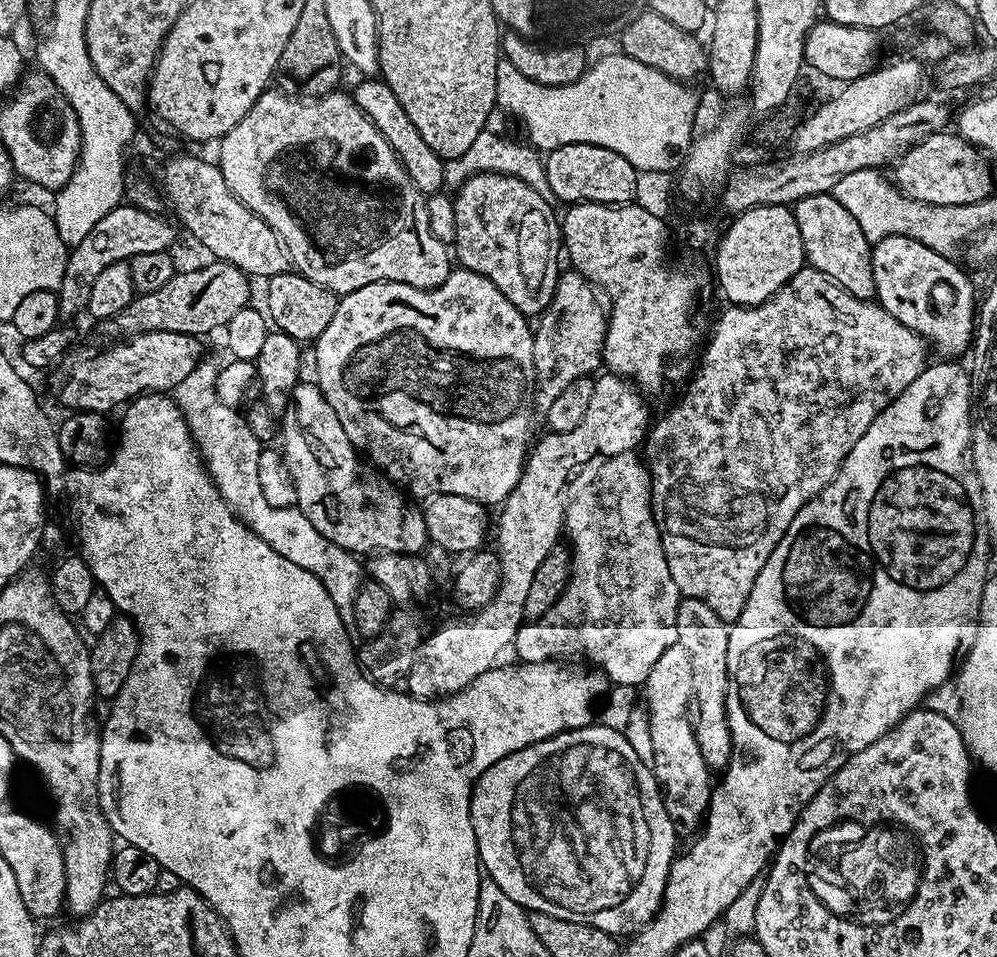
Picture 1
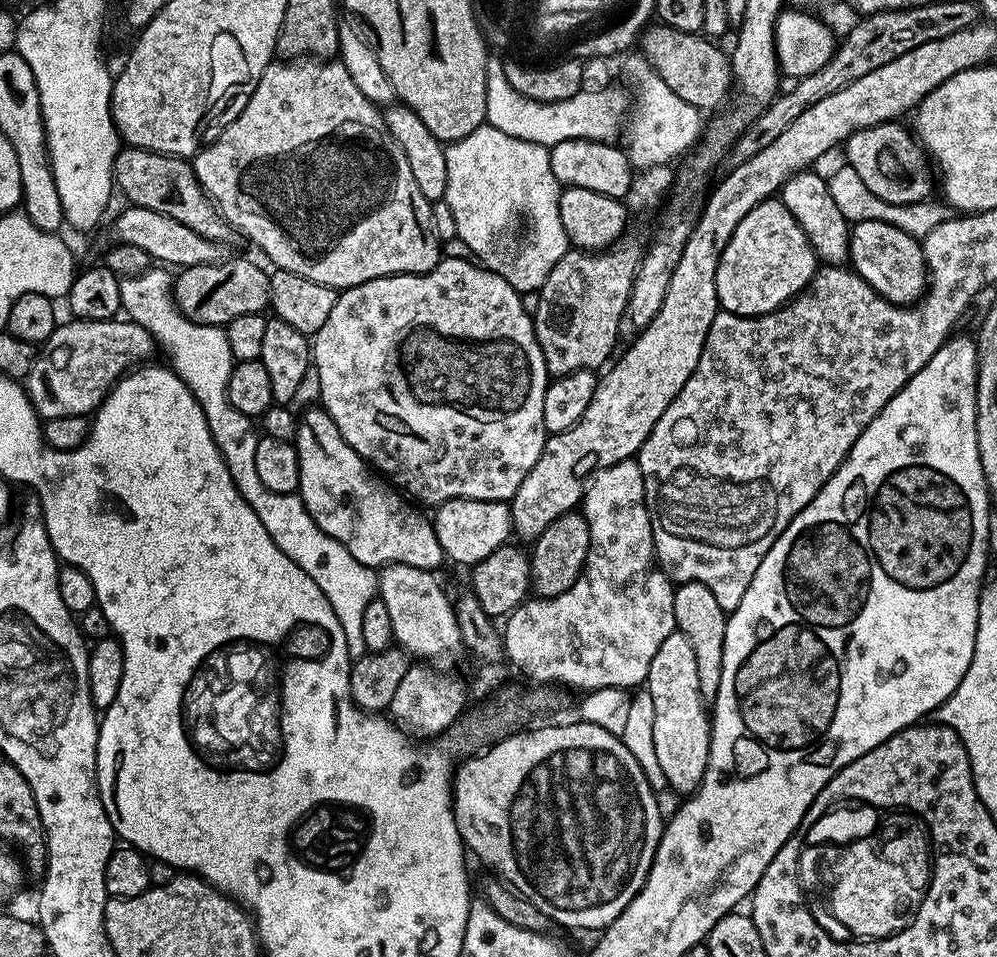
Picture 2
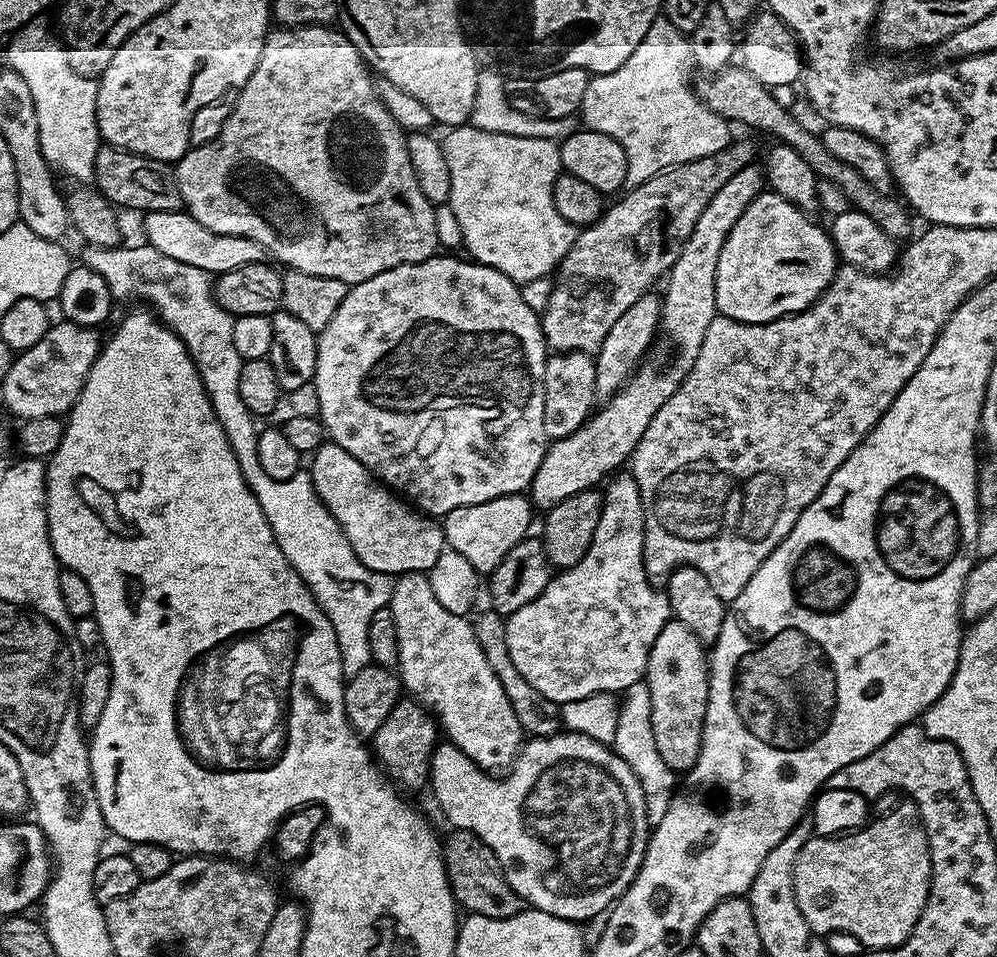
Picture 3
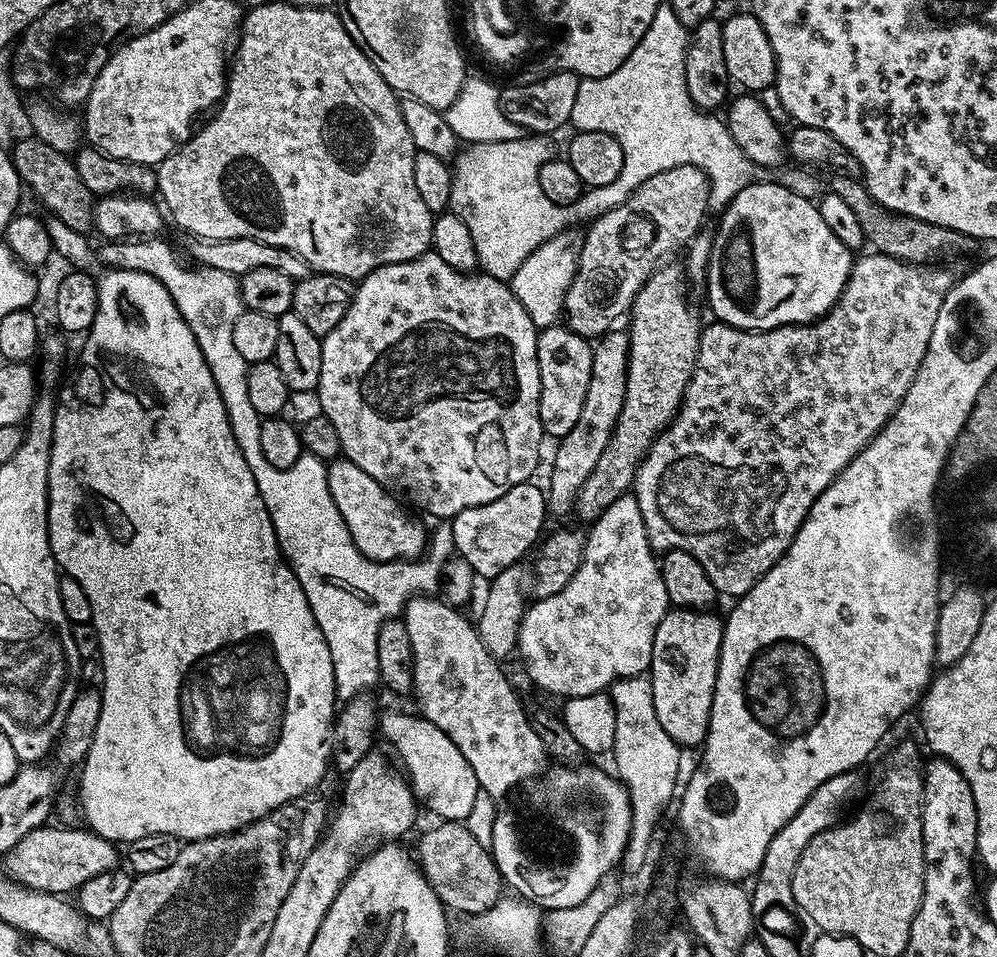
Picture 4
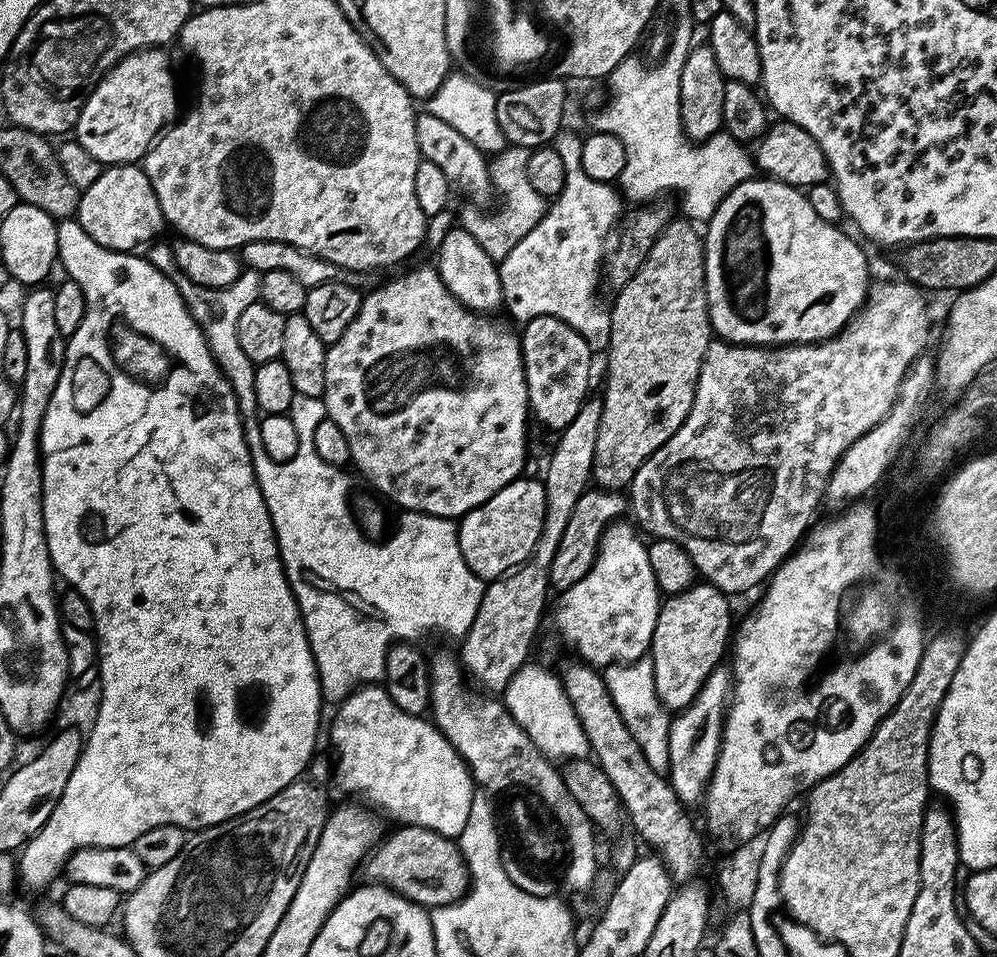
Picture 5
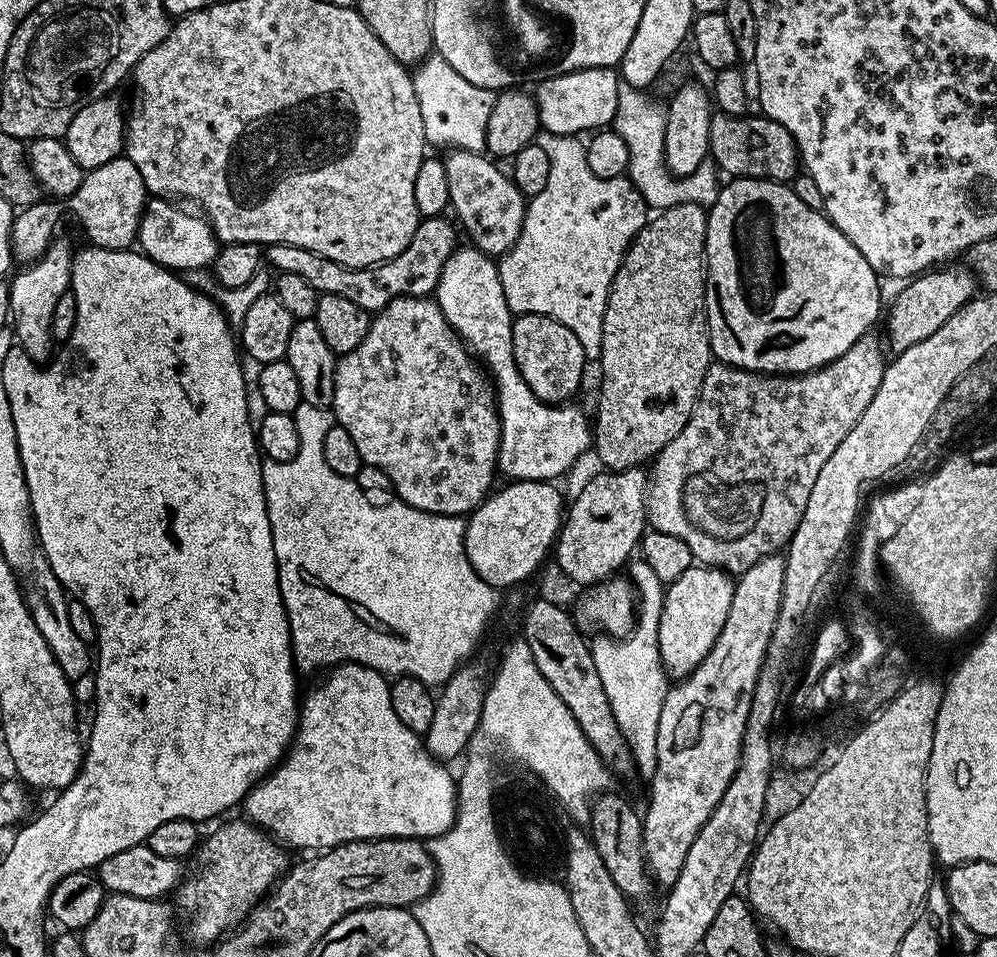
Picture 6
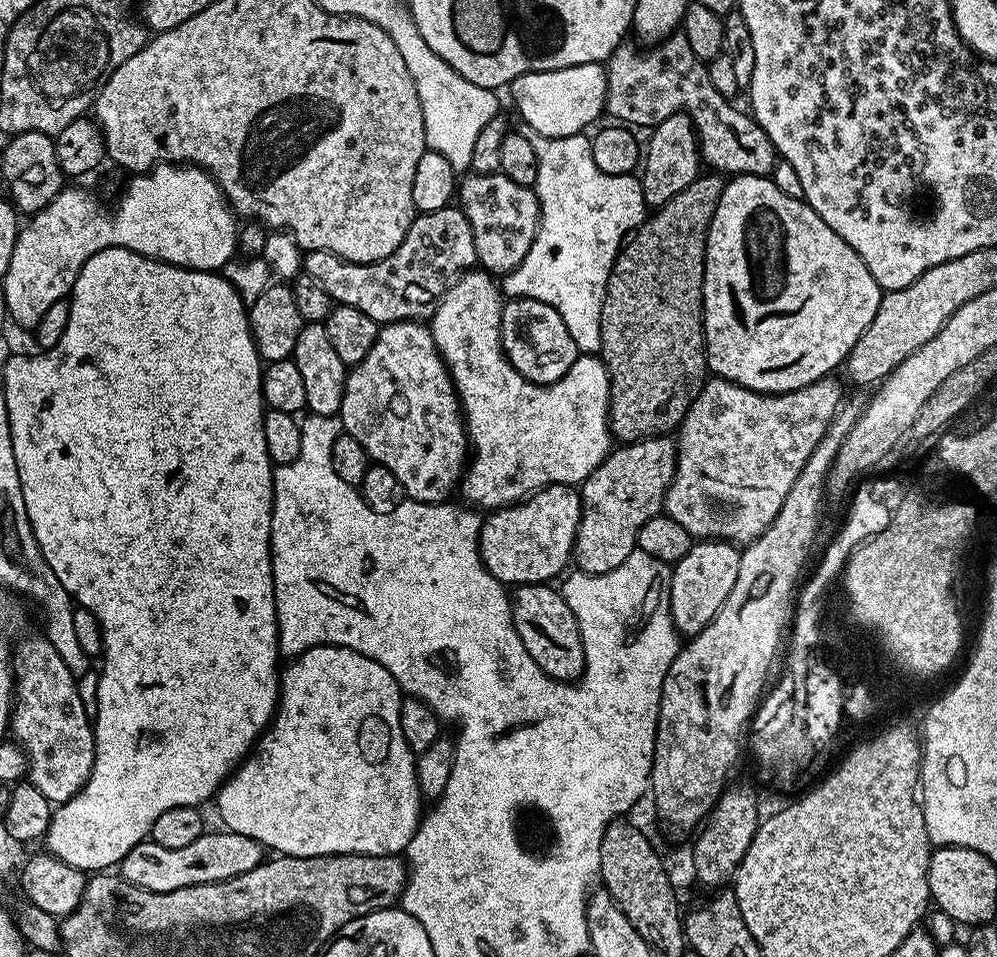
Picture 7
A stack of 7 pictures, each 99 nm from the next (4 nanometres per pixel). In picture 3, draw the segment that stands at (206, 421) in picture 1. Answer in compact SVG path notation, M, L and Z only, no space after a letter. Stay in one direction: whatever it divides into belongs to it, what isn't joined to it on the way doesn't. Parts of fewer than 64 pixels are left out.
M140 242L137 248L93 248L91 246L83 249L83 267L94 270L106 278L106 286L110 286L110 294L113 301L120 302L129 296L132 300L149 300L153 304L155 315L163 323L167 324L182 343L188 348L200 377L204 380L204 389L208 391L208 397L212 399L214 414L234 450L234 458L238 458L238 466L242 470L242 478L250 486L254 498L258 498L258 506L262 506L262 514L266 514L266 522L270 522L270 530L290 566L306 582L306 586L312 591L312 596L318 602L320 609L330 618L330 626L334 626L334 634L338 638L338 650L340 661L345 677L358 674L371 661L370 646L368 645L368 631L370 630L370 618L378 614L378 610L387 608L392 597L393 577L378 570L370 570L354 554L350 542L344 536L344 531L338 526L338 522L330 514L330 510L318 498L318 494L312 485L312 477L307 471L302 470L294 474L289 480L275 480L258 466L258 442L256 433L258 431L257 417L246 410L246 402L242 402L242 394L238 394L238 374L242 363L238 350L234 350L234 326L233 317L216 300L214 295L214 280L211 275L198 266L186 266L186 262L178 262L162 254L162 250L154 250L148 243Z

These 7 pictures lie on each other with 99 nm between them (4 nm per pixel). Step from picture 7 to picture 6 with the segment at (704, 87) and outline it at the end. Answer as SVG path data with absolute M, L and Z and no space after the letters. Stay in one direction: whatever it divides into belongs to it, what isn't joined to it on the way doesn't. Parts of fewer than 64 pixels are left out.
M722 111L713 115L708 150L715 167L721 173L729 172L727 175L732 178L791 181L798 172L798 153L794 138L788 133L786 126L763 114L752 115L728 116Z

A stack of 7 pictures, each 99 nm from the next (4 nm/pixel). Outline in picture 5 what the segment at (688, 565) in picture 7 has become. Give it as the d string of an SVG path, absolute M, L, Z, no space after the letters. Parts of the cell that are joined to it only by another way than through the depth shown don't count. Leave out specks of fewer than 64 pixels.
M697 582L685 592L669 595L660 605L654 626L650 659L654 686L665 709L679 710L690 706L702 690L706 678L725 659L734 632L729 597L713 584Z

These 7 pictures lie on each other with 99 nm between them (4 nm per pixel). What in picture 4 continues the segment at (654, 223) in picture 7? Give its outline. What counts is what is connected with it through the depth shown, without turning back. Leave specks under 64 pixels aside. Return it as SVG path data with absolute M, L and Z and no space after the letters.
M665 263L663 266L657 267L656 271L649 276L648 281L642 286L642 290L638 290L638 294L634 298L630 309L630 317L632 316L632 328L630 327L630 351L628 353L628 373L626 374L626 398L622 402L622 410L620 417L616 423L616 428L612 431L610 442L606 446L606 450L602 450L602 458L598 458L598 463L594 465L594 470L590 470L590 478L586 478L586 482L582 482L582 490L578 490L578 498L574 507L574 516L585 522L597 520L609 508L609 506L618 502L618 498L622 498L636 483L636 471L640 468L640 463L644 461L644 455L652 448L652 443L660 436L661 432L676 419L676 413L680 410L680 404L684 400L684 391L688 389L690 378L694 374L694 366L698 358L698 346L700 345L700 333L702 331L702 320L696 317L696 312L692 309L692 304L688 301L688 288L686 283L686 273L679 263Z

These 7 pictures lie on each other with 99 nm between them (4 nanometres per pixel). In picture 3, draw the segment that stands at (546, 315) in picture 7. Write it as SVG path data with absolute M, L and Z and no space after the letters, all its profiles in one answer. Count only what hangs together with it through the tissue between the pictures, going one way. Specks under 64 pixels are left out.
M557 352L544 362L542 426L549 441L561 440L585 424L597 403L594 390L595 359L587 352Z

